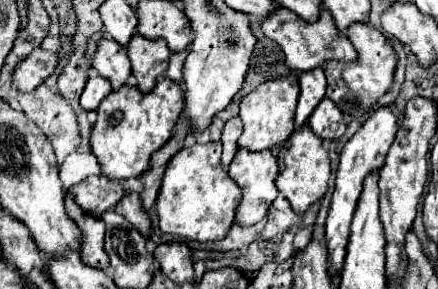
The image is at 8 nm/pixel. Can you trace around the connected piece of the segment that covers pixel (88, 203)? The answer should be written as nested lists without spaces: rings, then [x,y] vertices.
[[[104,175],[88,177],[68,191],[74,195],[74,201],[82,207],[82,211],[94,217],[100,217],[106,209],[114,207],[124,195],[122,183],[118,179],[110,181]]]

